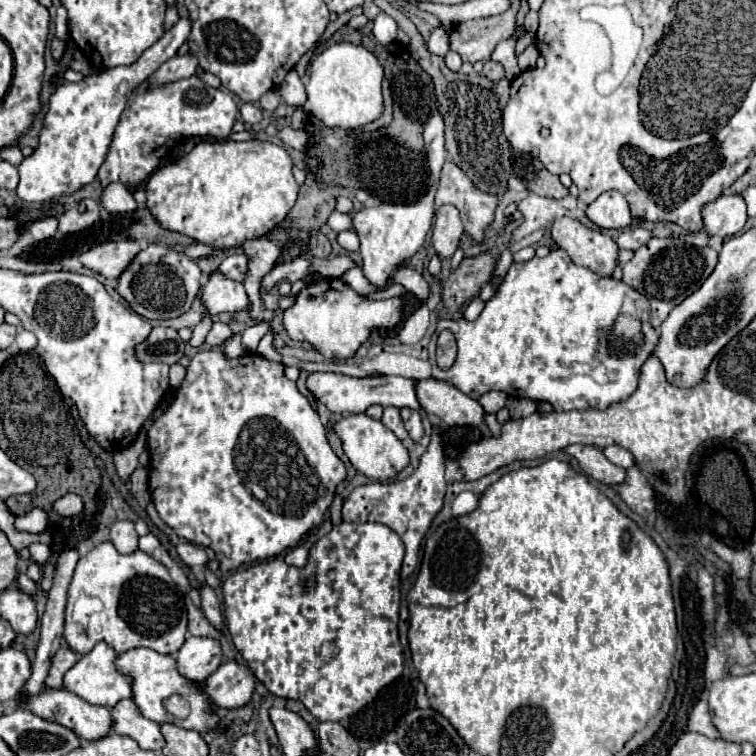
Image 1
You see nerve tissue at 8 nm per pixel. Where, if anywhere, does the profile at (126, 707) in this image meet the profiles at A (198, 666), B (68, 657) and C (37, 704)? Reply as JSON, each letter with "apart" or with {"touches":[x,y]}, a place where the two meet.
{"A":"apart","B":"apart","C":{"touches":[111,719]}}

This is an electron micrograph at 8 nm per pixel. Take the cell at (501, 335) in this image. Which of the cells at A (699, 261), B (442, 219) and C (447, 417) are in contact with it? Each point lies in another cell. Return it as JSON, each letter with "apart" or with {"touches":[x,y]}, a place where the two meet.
{"A":{"touches":[650,321]},"B":"apart","C":{"touches":[456,386]}}

